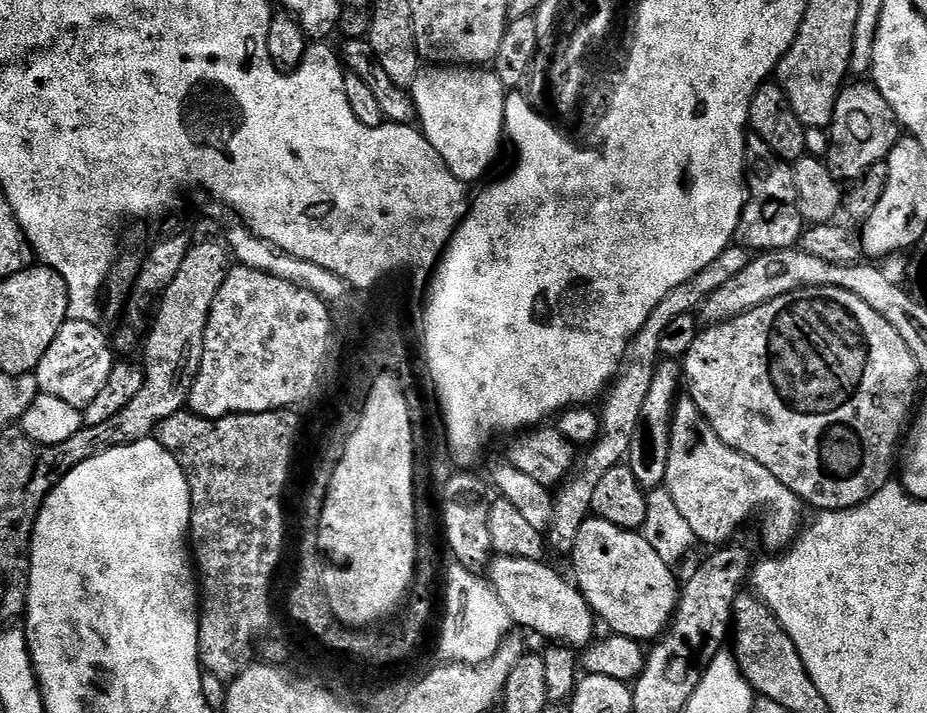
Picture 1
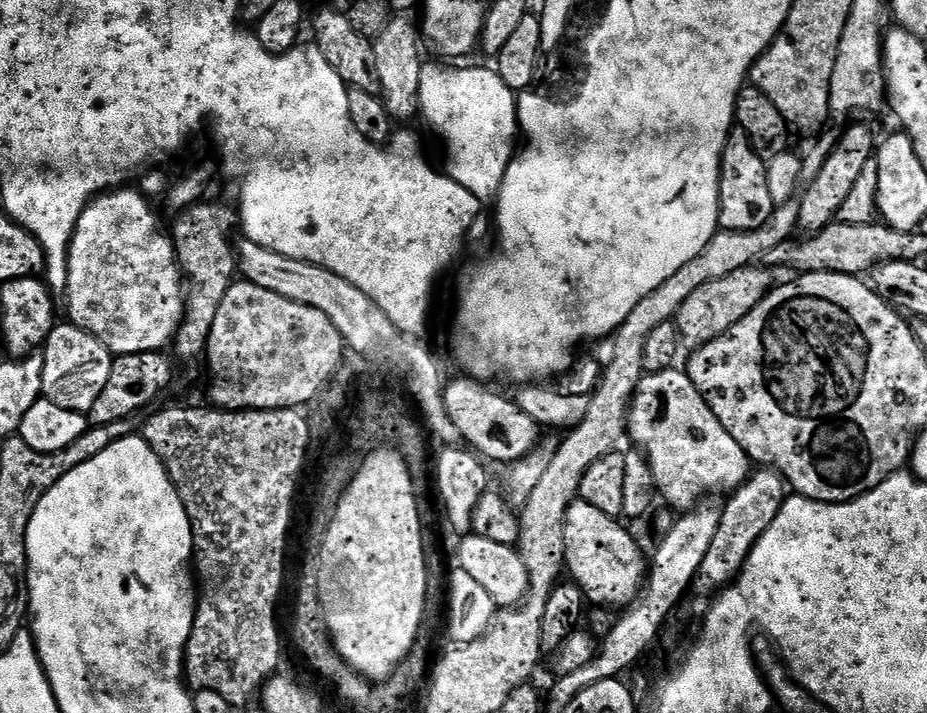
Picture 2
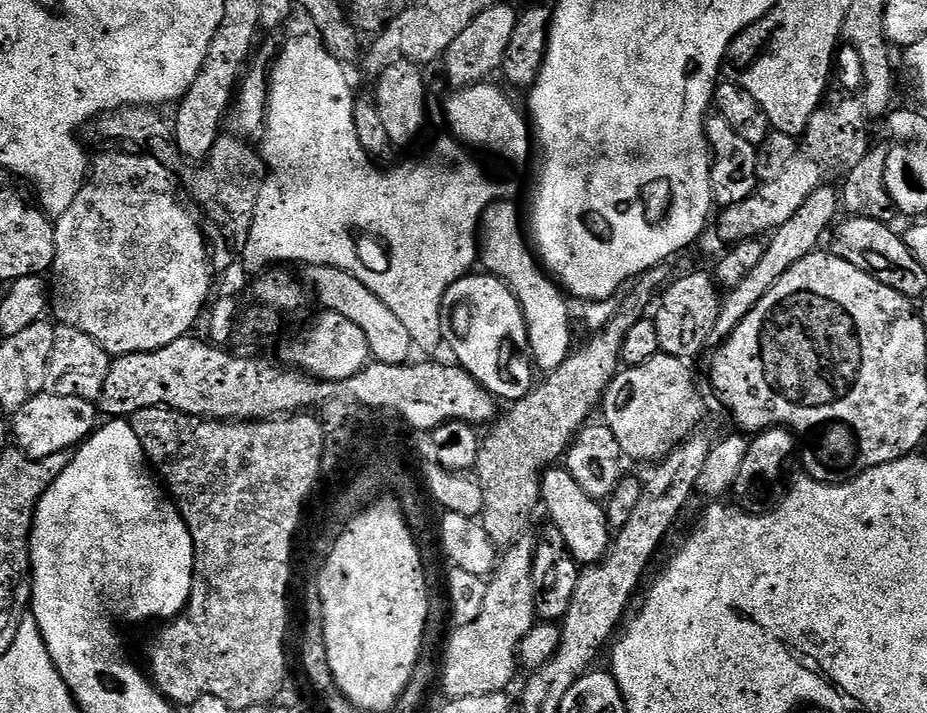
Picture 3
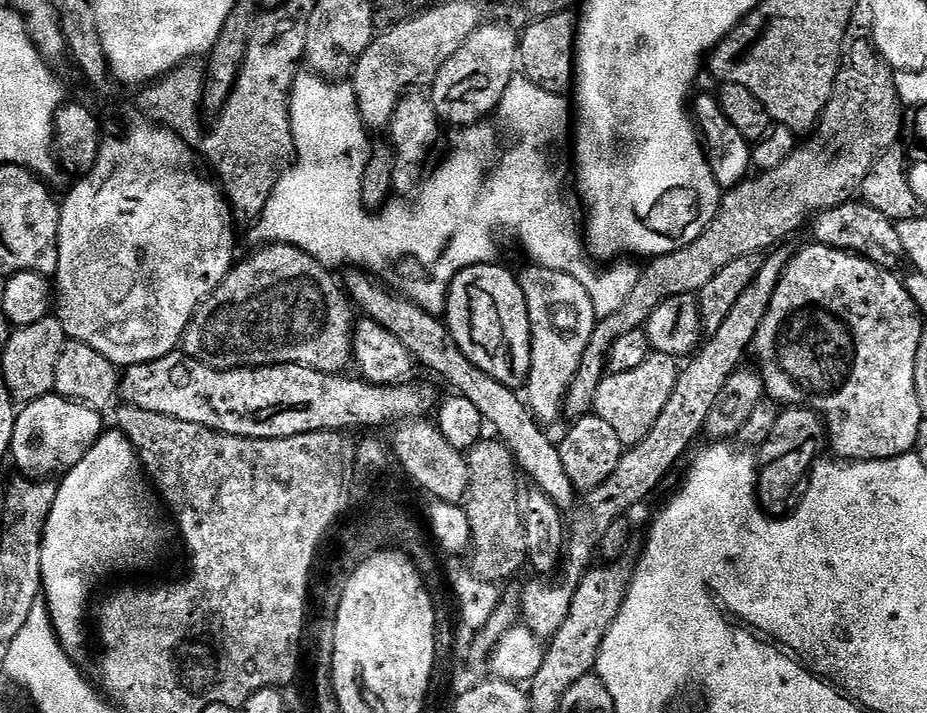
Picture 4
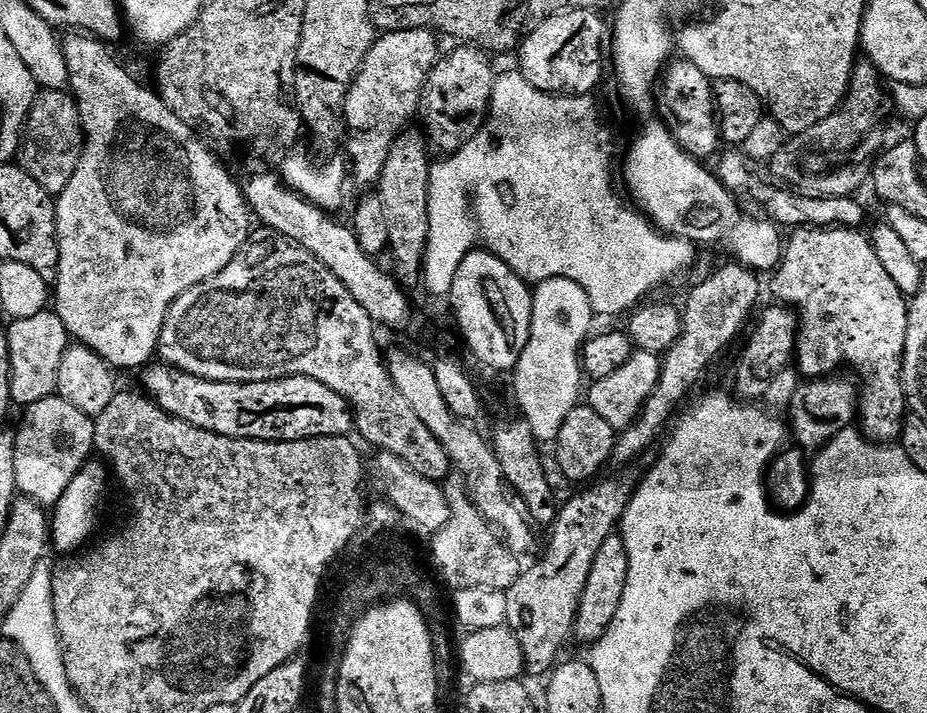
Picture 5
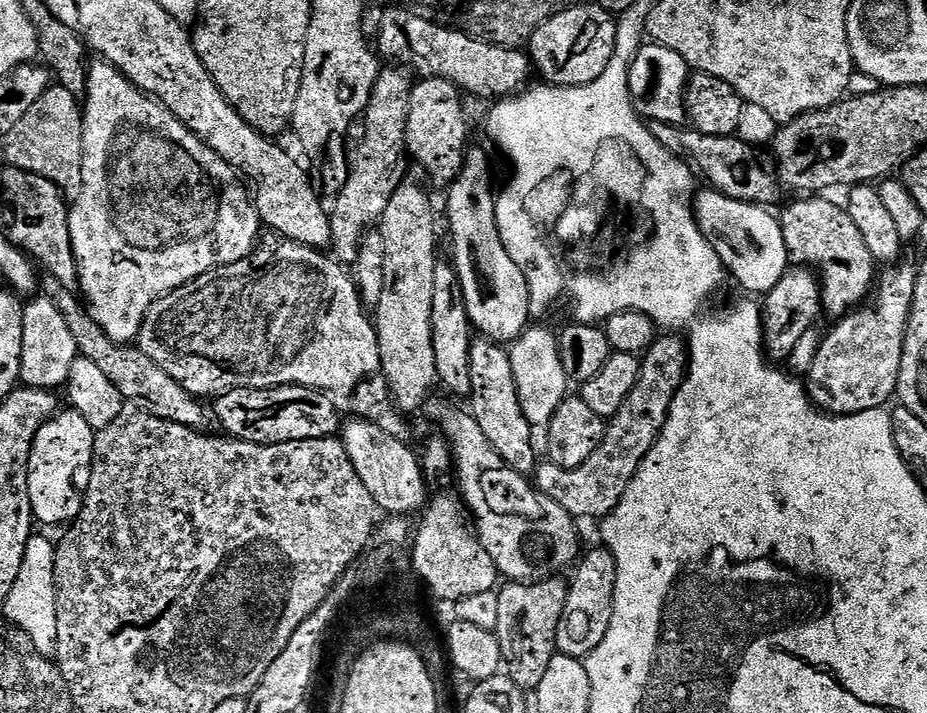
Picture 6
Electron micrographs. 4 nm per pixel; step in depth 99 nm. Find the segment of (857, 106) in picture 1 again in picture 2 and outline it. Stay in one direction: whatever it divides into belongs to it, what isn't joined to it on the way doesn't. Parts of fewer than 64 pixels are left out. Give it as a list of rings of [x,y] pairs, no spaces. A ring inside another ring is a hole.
[[[849,123],[848,129],[844,132],[844,137],[838,140],[833,147],[832,153],[826,158],[822,170],[807,185],[808,189],[799,197],[800,222],[799,227],[805,228],[804,232],[813,234],[822,231],[824,227],[836,220],[838,210],[842,210],[842,202],[846,202],[846,197],[850,195],[850,189],[854,187],[854,181],[860,175],[866,162],[874,159],[874,153],[878,148],[878,139],[864,124]]]

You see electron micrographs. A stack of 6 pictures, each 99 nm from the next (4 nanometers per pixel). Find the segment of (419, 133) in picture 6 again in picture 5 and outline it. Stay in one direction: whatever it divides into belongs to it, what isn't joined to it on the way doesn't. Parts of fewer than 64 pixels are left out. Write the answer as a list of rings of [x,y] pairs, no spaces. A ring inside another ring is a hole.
[[[469,44],[459,46],[452,54],[439,59],[429,74],[422,95],[422,114],[433,130],[431,141],[444,154],[454,154],[462,149],[464,137],[458,133],[458,120],[468,114],[483,113],[491,105],[493,86],[498,79],[491,55],[485,49]]]

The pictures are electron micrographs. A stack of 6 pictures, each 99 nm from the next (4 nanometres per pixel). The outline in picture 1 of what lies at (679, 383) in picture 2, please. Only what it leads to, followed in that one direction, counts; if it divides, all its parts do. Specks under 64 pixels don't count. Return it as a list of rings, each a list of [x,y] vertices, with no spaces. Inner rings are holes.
[[[687,398],[677,399],[675,408],[670,413],[668,461],[664,471],[663,487],[673,498],[675,505],[678,506],[678,513],[685,518],[700,544],[702,542],[712,544],[708,546],[727,545],[728,524],[744,524],[751,516],[760,519],[760,536],[764,539],[765,546],[772,548],[768,550],[787,549],[802,528],[802,523],[800,524],[802,501],[793,492],[786,490],[786,486],[782,486],[782,482],[778,482],[778,478],[774,478],[774,474],[770,474],[766,466],[726,446],[726,442],[722,442],[718,434],[714,434],[714,430],[698,410],[698,406],[694,406],[694,402]]]

